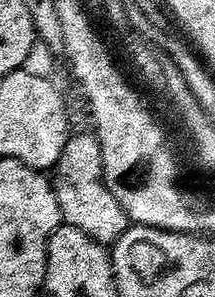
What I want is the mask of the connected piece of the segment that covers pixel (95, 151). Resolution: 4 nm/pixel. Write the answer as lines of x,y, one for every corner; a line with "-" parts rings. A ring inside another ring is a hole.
92,131
70,135
67,146
63,146
63,154
56,162
56,172
55,187
62,221
83,230
83,234
100,244
116,244
117,239
131,227
131,221
122,197
113,193
114,185
107,179
101,144

